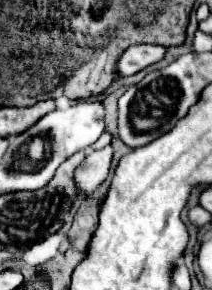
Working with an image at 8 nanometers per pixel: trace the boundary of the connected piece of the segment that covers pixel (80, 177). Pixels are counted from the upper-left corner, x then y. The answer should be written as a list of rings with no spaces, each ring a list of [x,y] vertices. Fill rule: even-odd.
[[[110,145],[100,151],[90,151],[74,175],[78,193],[90,195],[108,177],[110,163],[112,163],[112,147]]]

